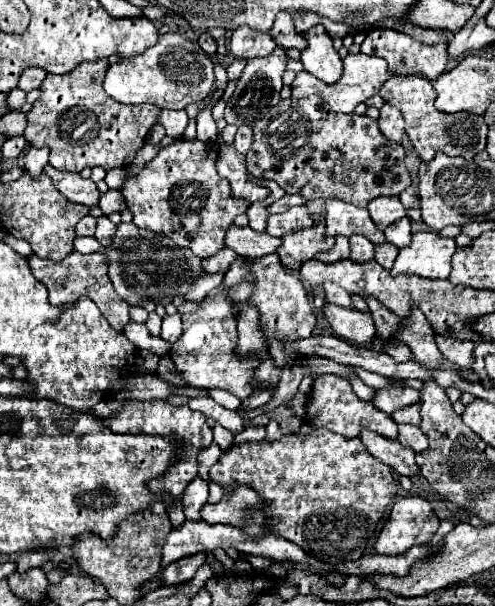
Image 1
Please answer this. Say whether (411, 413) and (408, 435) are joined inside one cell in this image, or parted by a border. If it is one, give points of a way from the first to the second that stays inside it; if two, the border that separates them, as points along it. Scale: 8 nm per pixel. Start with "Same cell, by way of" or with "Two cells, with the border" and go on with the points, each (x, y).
Two cells, with the border (398, 424), (409, 424), (420, 427)

